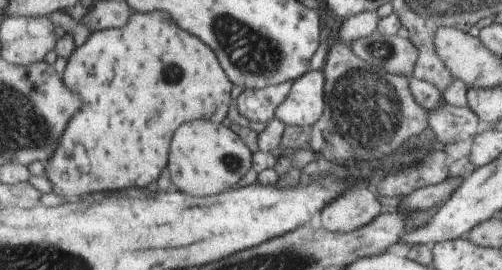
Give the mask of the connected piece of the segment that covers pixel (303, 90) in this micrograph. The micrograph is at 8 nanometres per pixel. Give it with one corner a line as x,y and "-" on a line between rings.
312,70
302,78
293,81
290,94
278,107
276,117
286,126
291,123
304,129
304,125
312,125
324,117
326,111
324,75
321,70

